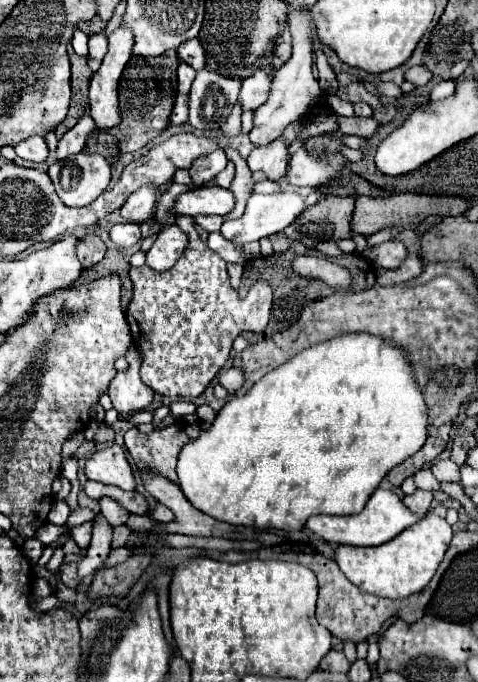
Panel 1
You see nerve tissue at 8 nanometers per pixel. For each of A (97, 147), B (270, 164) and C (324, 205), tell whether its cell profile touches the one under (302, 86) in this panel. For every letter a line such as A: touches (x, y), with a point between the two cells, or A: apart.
A: apart
B: touches (269, 143)
C: apart

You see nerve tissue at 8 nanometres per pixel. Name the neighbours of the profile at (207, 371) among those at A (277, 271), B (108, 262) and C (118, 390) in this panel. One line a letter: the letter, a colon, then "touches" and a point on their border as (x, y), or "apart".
A: touches (272, 297)
B: touches (130, 279)
C: touches (140, 368)

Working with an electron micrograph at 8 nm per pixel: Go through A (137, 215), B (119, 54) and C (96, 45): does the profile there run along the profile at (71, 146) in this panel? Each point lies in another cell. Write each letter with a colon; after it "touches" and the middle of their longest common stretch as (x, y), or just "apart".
A: apart
B: touches (92, 119)
C: apart

